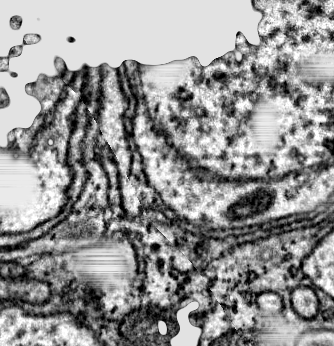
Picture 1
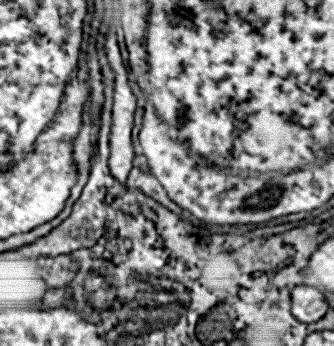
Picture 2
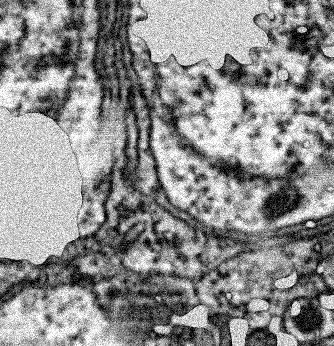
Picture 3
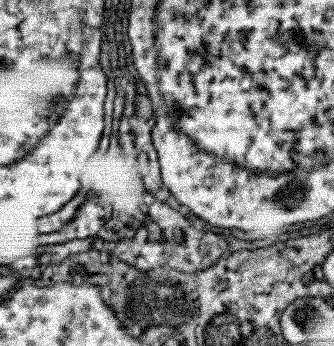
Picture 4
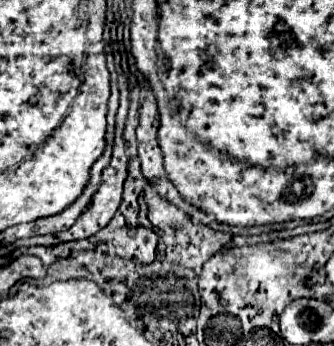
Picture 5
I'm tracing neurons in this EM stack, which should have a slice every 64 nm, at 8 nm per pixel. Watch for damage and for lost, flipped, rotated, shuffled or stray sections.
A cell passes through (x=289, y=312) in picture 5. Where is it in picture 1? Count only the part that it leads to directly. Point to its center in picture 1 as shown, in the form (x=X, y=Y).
(x=305, y=300)

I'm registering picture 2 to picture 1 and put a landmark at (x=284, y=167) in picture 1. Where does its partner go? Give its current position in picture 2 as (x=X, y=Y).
(x=289, y=165)

